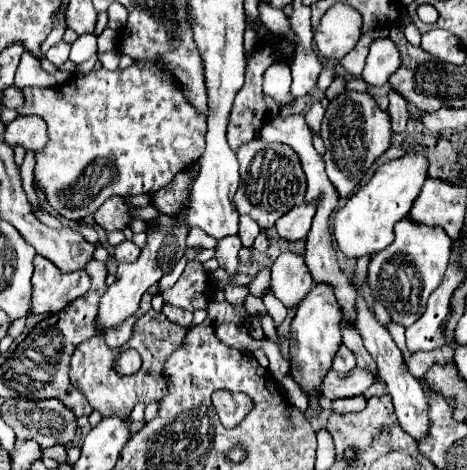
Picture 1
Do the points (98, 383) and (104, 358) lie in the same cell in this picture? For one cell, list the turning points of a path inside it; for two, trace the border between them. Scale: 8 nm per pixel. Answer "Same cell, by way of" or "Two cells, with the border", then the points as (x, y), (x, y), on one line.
Same cell, by way of (101, 371)

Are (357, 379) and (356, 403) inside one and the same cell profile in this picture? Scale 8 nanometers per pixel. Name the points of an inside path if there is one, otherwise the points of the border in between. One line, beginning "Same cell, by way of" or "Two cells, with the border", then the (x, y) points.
Two cells, with the border (333, 401), (336, 401), (340, 398), (351, 398), (352, 396), (359, 396), (360, 394), (363, 394)

